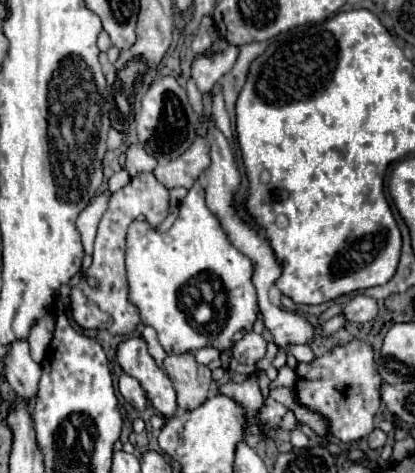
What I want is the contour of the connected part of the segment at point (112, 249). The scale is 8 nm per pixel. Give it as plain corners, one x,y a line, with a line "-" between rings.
154,173
136,175
126,187
122,187
122,191
116,191
110,199
106,213
100,219
94,241
92,265
88,269
88,277
98,279
98,287
90,287
88,283
76,283
70,295
72,315
76,323
84,329
106,329
112,335
126,335
134,331
140,323
140,311
128,301
128,275
124,269
128,225
138,215
144,215
146,221
152,225
162,223
168,215
168,189
160,185
160,181
156,181

